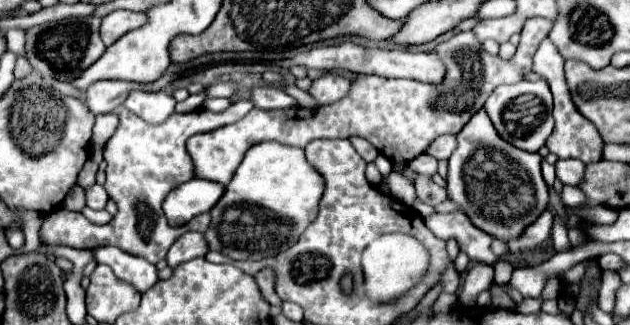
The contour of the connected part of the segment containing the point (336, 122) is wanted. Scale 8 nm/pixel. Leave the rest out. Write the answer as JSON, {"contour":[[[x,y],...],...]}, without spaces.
{"contour":[[[546,18],[526,20],[520,33],[520,42],[514,58],[510,62],[490,56],[476,42],[474,34],[454,34],[448,42],[436,48],[436,54],[448,68],[446,80],[438,86],[414,82],[414,80],[394,80],[380,76],[360,76],[352,82],[350,94],[336,104],[320,106],[318,110],[306,108],[286,108],[286,110],[260,110],[252,108],[242,120],[222,126],[212,132],[196,134],[186,142],[188,154],[194,162],[194,176],[226,186],[240,164],[244,152],[260,142],[280,142],[284,146],[304,148],[314,138],[350,138],[362,136],[372,142],[380,154],[392,160],[392,164],[408,166],[410,160],[426,152],[428,144],[442,134],[458,134],[468,118],[480,110],[500,84],[514,84],[522,80],[522,74],[532,68],[532,56],[538,44],[548,36],[552,22]]]}

